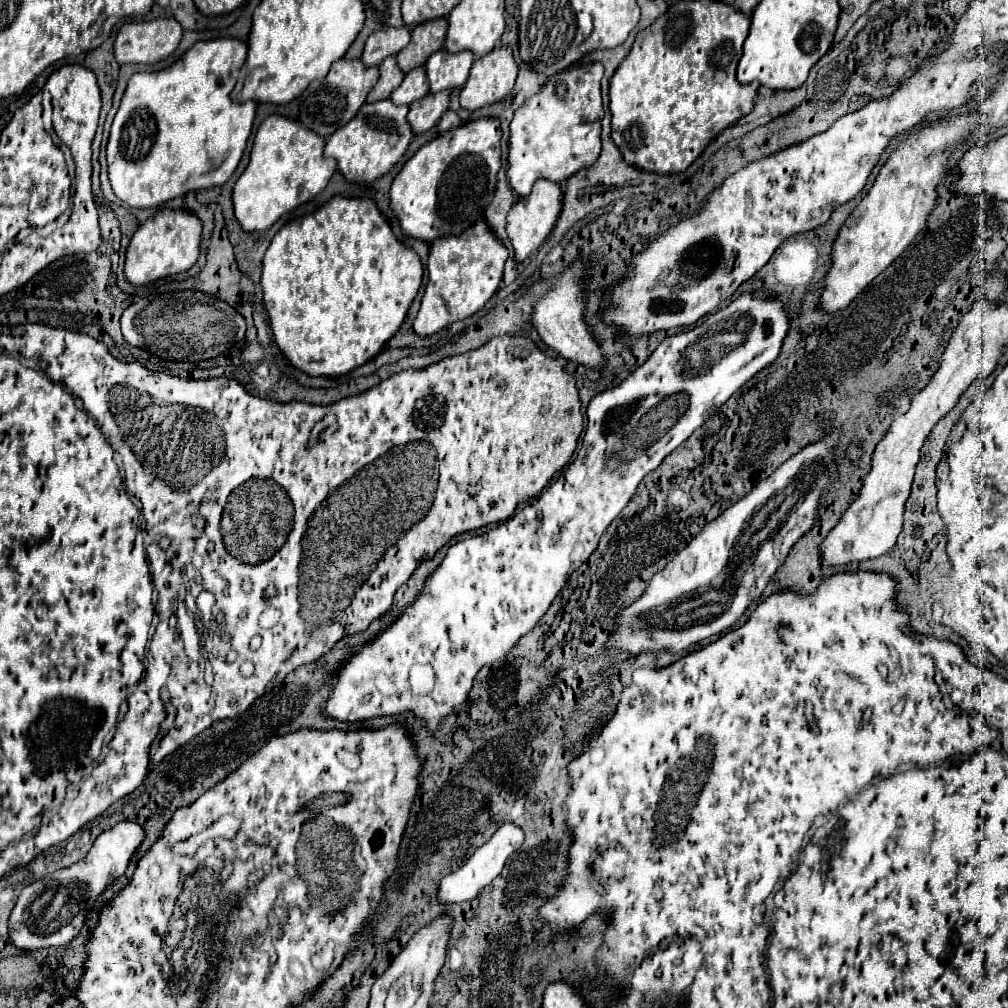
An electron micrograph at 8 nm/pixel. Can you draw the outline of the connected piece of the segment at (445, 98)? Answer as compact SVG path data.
M444 89L440 93L428 93L426 97L414 101L410 105L410 121L414 133L424 133L430 127L434 127L442 113L448 109L450 101L450 89Z

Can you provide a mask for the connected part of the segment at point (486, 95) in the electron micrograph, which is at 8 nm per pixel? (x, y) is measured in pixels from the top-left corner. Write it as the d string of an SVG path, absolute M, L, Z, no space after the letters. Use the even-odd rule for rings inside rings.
M498 45L498 49L486 53L474 61L468 81L460 91L462 109L474 111L484 105L504 99L518 77L518 65L512 57L508 45Z

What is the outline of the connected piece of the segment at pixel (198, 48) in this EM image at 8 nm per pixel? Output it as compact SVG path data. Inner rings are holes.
M240 39L198 41L176 63L160 71L134 73L128 81L108 139L108 175L120 201L130 207L156 207L188 191L216 187L236 171L250 137L256 107L242 107L230 99L248 45Z

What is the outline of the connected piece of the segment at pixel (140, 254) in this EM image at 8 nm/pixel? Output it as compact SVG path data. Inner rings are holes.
M162 209L144 221L130 239L126 251L126 279L132 285L146 285L148 281L164 279L188 271L200 255L202 221L184 209Z

